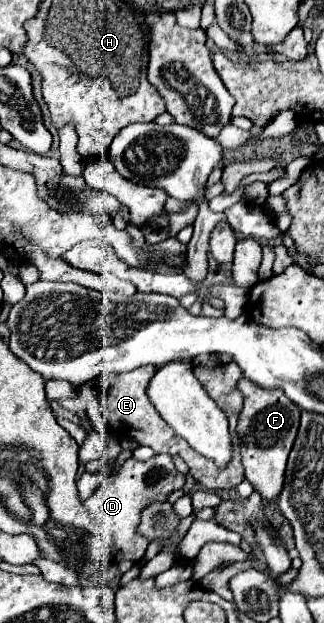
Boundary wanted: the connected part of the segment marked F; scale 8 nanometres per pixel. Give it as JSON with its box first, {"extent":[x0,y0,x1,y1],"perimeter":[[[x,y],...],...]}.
{"extent":[237,377,301,501],"perimeter":[[[245,377],[239,381],[239,389],[245,395],[245,405],[237,423],[237,433],[243,439],[241,457],[245,465],[245,479],[249,479],[249,483],[261,493],[263,499],[271,501],[277,499],[283,487],[285,463],[299,429],[301,409],[291,399],[287,399],[283,391],[257,387]]]}

